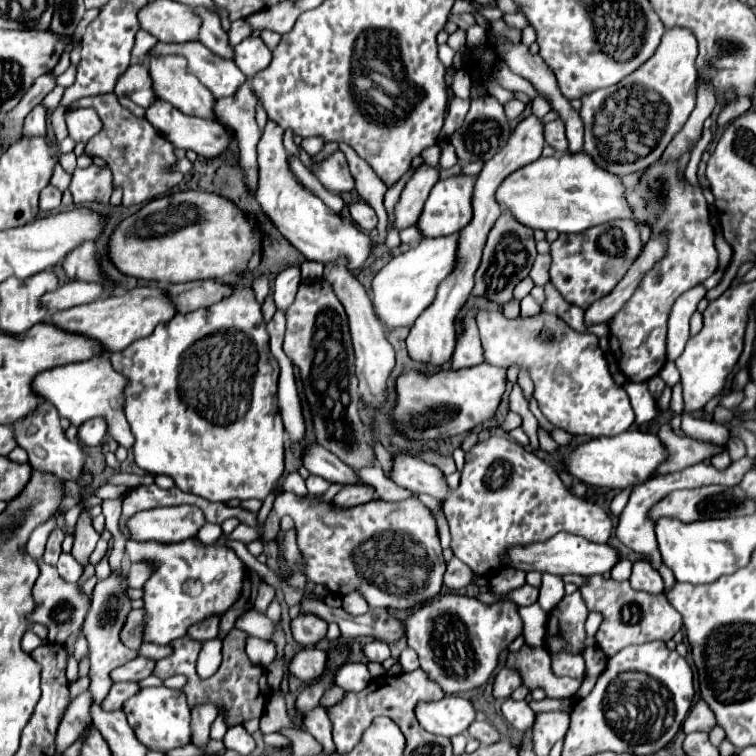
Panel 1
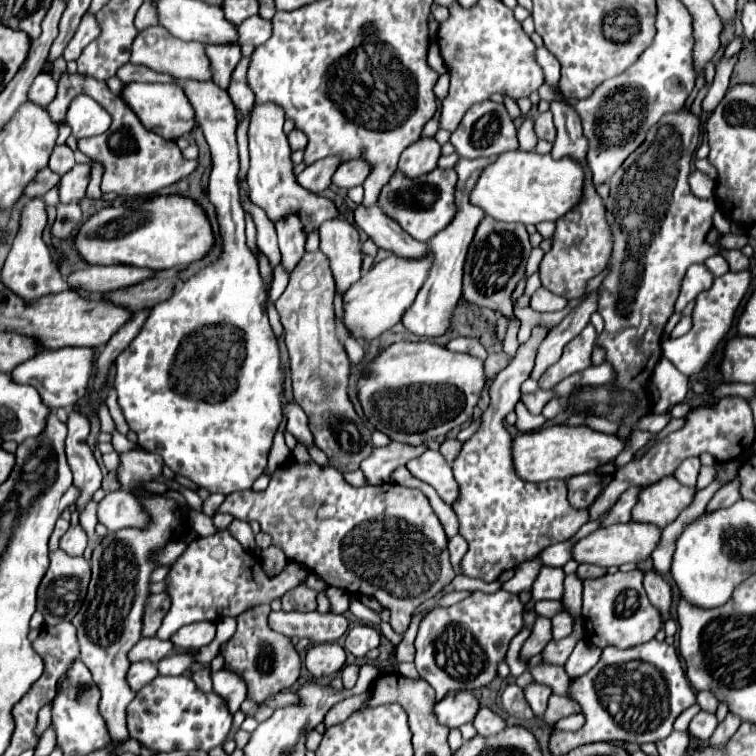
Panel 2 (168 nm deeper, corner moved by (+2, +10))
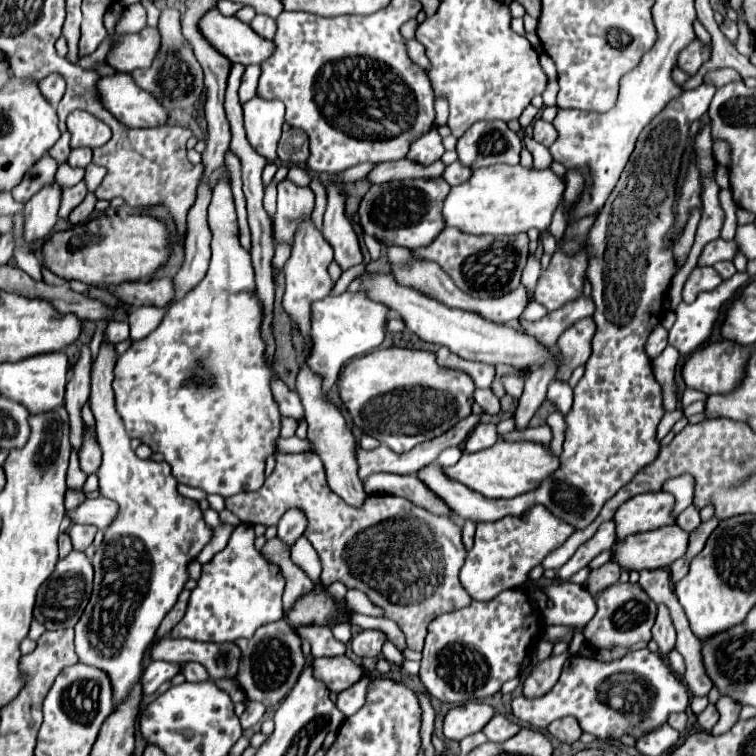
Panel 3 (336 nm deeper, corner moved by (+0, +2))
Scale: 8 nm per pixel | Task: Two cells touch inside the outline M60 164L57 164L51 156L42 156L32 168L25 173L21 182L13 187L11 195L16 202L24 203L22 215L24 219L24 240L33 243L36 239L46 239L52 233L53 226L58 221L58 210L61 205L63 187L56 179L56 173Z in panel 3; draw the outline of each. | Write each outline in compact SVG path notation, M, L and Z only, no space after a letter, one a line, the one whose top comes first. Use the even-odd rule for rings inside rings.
M42 156L42 159L37 160L36 164L29 168L21 182L13 187L11 191L13 199L16 202L26 203L41 188L54 182L59 166L60 164L57 164L51 156Z
M54 182L41 188L33 197L24 203L22 215L24 219L24 240L33 243L36 239L46 239L52 233L58 221L58 210L61 205L63 187Z

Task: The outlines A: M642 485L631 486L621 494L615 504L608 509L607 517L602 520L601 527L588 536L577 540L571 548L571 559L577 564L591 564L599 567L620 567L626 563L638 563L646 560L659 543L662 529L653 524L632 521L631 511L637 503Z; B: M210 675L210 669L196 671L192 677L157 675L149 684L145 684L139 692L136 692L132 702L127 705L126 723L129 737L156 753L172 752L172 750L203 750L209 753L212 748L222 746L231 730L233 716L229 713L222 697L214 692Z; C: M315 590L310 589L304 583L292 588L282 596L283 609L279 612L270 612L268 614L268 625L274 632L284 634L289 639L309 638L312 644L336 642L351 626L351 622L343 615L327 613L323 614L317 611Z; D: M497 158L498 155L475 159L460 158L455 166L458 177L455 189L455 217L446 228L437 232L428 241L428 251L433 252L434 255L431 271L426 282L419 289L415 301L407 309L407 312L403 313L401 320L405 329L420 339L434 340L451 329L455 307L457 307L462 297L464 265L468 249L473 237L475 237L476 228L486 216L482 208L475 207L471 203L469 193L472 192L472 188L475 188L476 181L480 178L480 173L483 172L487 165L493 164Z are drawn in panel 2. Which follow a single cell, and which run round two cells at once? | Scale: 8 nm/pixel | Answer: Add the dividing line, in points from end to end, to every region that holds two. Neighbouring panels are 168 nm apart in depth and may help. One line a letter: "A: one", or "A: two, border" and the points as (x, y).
A: two, border (631, 521), (617, 522), (601, 527)
B: two, border (192, 677), (192, 681), (203, 692), (213, 691)
C: two, border (282, 609), (285, 611), (316, 611)
D: one

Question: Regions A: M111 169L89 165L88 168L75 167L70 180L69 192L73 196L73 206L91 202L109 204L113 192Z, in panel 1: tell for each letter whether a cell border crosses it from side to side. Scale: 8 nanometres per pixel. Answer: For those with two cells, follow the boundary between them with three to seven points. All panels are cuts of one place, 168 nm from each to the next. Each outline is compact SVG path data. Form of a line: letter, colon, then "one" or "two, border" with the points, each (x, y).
A: one

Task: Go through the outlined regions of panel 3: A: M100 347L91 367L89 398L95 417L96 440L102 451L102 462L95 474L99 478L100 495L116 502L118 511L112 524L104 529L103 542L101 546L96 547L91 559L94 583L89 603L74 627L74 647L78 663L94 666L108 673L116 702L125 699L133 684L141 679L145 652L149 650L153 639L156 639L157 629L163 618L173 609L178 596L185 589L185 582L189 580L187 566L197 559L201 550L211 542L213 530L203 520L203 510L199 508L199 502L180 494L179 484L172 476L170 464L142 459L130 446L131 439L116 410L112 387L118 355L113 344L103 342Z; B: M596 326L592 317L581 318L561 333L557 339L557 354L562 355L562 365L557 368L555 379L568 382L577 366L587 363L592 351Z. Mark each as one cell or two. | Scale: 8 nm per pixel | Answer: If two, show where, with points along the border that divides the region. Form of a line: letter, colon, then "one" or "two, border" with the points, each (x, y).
A: one
B: one

